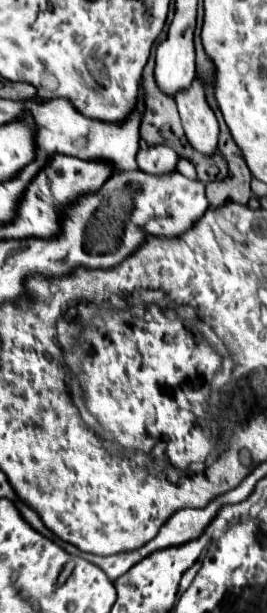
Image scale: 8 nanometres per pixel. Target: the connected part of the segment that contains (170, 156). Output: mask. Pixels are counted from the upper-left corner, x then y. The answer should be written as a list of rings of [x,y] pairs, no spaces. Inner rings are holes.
[[[152,145],[144,151],[138,151],[138,167],[150,175],[174,171],[178,155],[168,145]]]

